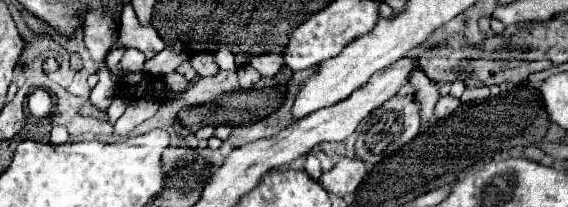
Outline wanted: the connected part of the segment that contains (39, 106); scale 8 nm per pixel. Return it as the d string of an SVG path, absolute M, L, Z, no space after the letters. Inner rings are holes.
M32 89L28 95L28 107L34 117L50 117L52 97L46 89Z

